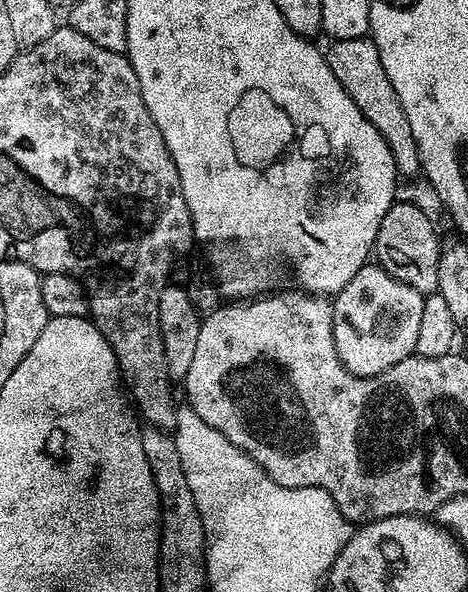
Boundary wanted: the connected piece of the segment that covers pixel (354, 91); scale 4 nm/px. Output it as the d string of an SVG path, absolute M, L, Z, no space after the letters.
M372 38L335 39L328 45L330 47L325 51L325 60L327 65L331 65L331 73L339 77L351 101L355 101L363 117L367 117L367 121L379 129L383 141L387 141L391 157L395 157L398 176L418 174L421 171L421 158L411 133L411 125L407 125L407 113L403 113L403 105L399 105L395 89L391 89L391 81L387 81L383 61L379 61L379 49L373 44Z

